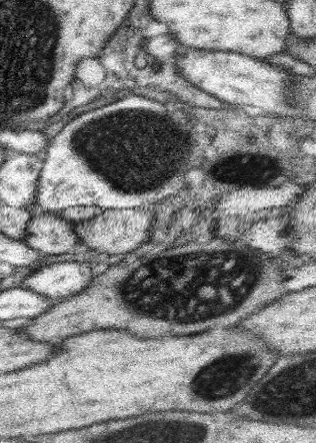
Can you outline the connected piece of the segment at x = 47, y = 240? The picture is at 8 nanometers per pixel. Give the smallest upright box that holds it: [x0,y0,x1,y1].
[19,212,81,254]

